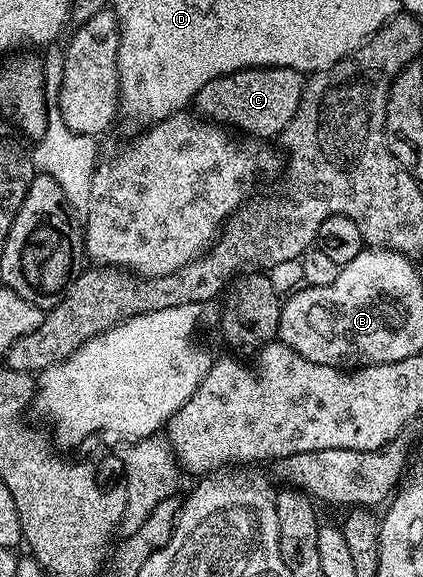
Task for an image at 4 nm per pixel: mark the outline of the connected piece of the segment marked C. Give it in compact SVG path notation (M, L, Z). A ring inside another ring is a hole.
M256 66L211 80L197 93L195 110L200 117L226 128L236 128L242 135L258 140L276 139L295 116L304 91L305 79L293 74L293 68Z

